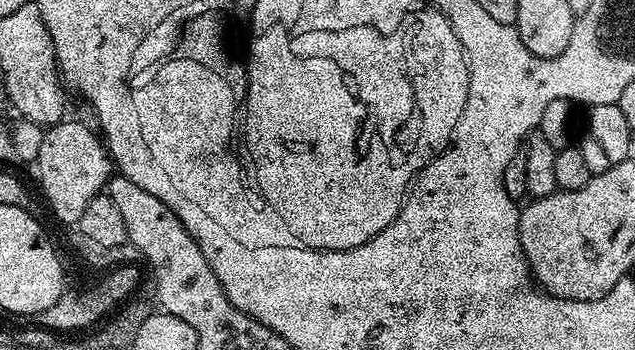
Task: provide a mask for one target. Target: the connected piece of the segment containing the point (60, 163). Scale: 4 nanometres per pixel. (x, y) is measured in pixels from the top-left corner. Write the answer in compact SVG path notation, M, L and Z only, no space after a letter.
M70 120L57 121L43 132L36 165L42 168L38 181L42 184L47 207L54 212L56 220L74 227L77 226L80 215L84 215L88 203L92 203L92 199L96 199L109 186L112 162L110 150L94 129L90 130L82 121Z

